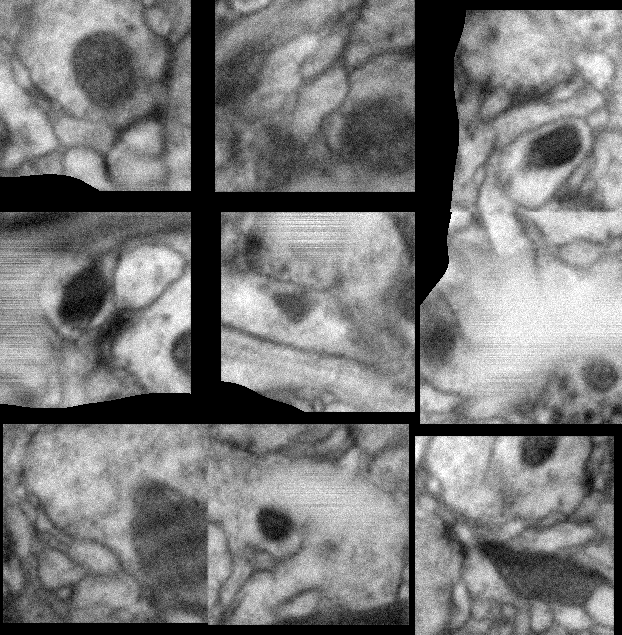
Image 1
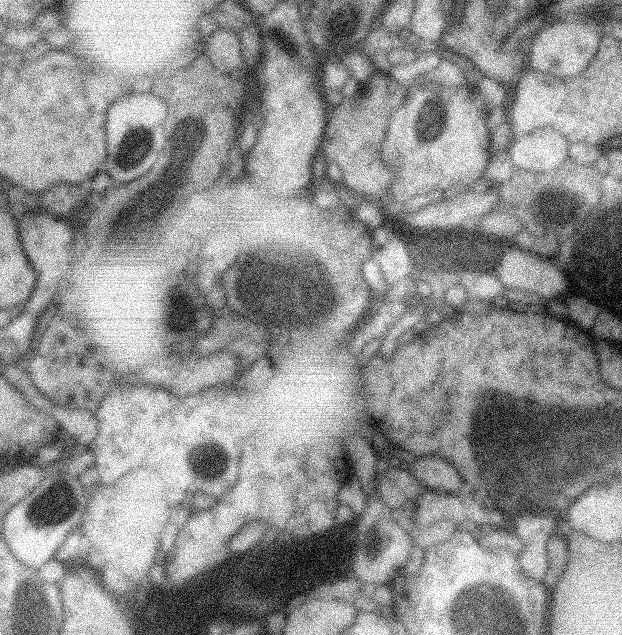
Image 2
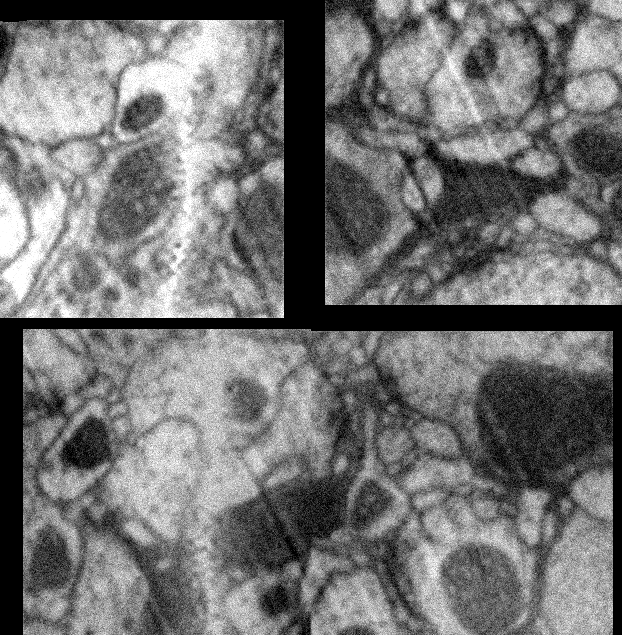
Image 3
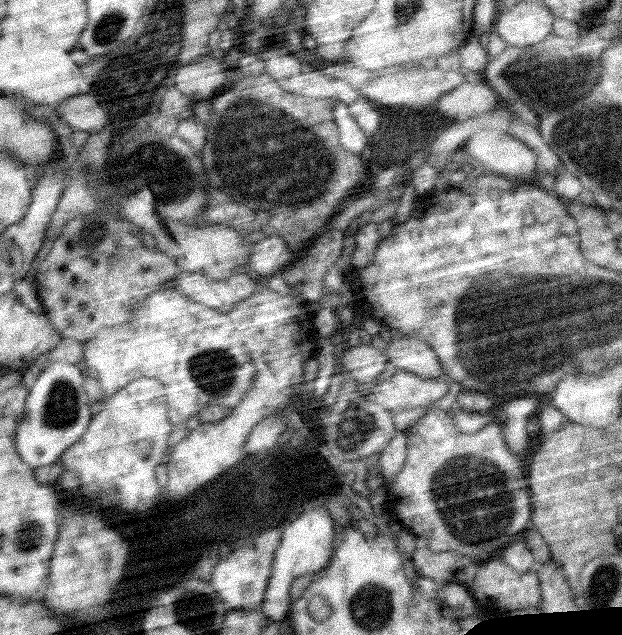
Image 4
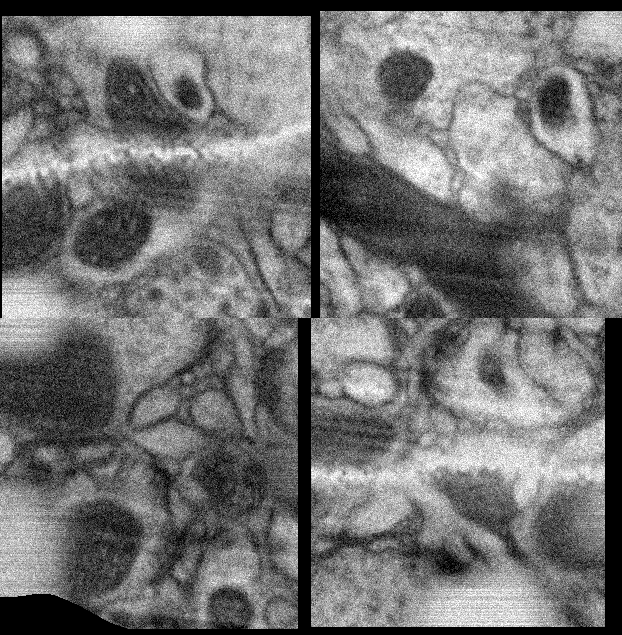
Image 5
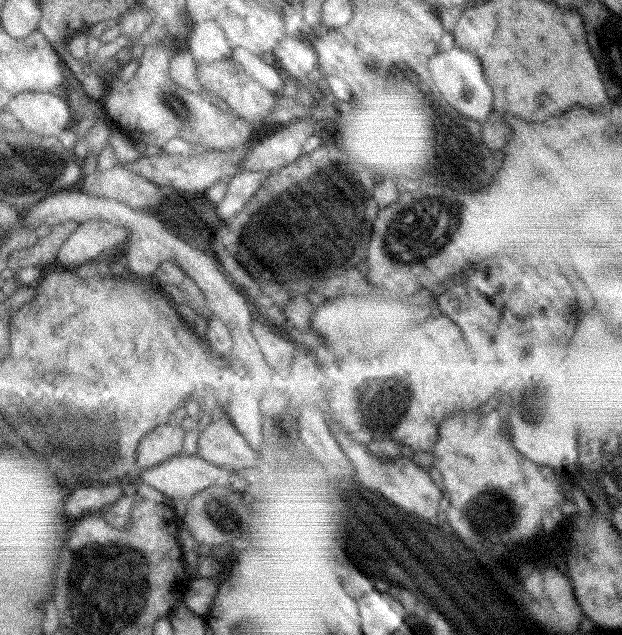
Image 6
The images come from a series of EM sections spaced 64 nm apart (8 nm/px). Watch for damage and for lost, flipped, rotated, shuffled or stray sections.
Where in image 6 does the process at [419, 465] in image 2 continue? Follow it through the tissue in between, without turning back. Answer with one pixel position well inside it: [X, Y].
[163, 443]

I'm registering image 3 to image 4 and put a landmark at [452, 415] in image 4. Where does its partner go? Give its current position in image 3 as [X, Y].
[472, 504]

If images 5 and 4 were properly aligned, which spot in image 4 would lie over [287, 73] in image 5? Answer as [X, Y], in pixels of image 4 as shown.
[33, 49]

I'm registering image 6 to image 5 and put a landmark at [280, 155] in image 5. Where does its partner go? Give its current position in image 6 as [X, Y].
[585, 147]

